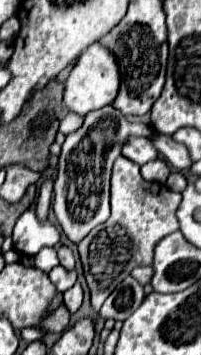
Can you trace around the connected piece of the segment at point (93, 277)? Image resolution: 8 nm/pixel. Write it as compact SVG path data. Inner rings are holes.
M123 155L115 161L111 177L111 217L79 243L79 257L83 263L85 279L91 291L91 307L95 309L95 313L135 265L151 265L153 247L157 245L157 241L179 229L175 211L181 203L181 193L175 193L171 189L161 191L161 185L145 181L139 169L141 167L137 163L129 161Z

